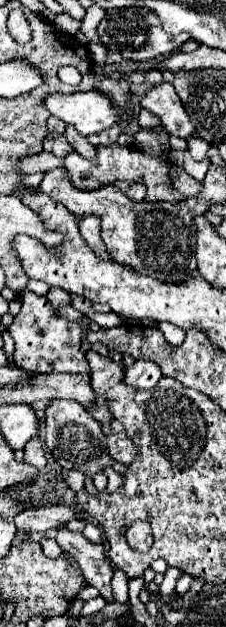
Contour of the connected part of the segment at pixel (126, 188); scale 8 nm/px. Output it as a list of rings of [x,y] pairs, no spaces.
[[[116,182],[116,186],[120,186],[120,190],[122,190],[128,198],[132,198],[132,200],[136,200],[136,202],[142,202],[142,200],[144,200],[144,196],[146,196],[146,188],[144,188],[142,184]]]

